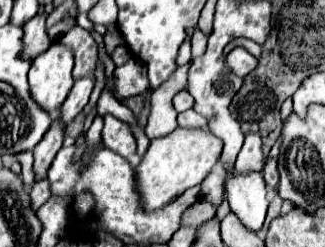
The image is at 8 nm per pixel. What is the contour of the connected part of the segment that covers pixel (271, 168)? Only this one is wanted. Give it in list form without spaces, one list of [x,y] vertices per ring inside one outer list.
[[[279,138],[270,150],[268,159],[266,159],[266,165],[264,165],[264,181],[266,181],[268,187],[276,187],[279,182],[277,162],[280,155],[280,147],[281,139]]]

